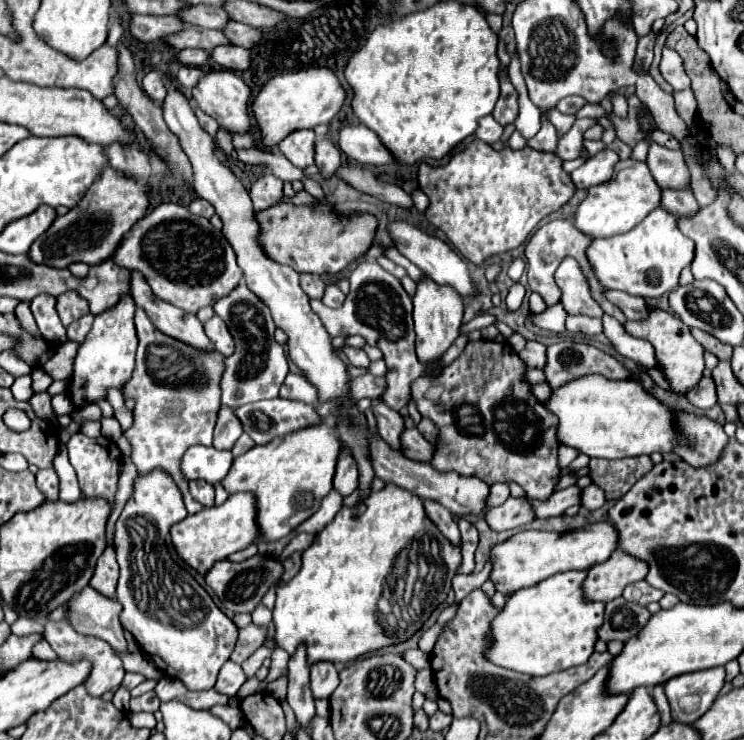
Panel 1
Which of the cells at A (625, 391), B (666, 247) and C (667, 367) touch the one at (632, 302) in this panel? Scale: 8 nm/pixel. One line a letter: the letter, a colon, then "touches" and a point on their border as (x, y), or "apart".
A: apart
B: touches (628, 293)
C: touches (640, 319)

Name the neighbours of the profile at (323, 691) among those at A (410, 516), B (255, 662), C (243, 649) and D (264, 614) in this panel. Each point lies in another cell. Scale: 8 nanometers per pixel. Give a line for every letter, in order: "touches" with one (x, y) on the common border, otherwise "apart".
A: touches (323, 661)
B: apart
C: apart
D: apart

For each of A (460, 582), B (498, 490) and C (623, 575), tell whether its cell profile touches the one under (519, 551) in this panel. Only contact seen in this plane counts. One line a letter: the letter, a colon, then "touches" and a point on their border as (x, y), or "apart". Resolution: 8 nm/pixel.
A: touches (491, 568)
B: apart
C: touches (602, 562)

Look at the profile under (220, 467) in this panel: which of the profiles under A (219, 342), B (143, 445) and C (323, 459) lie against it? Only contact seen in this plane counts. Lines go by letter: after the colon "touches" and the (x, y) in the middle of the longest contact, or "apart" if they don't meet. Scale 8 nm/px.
A: apart
B: touches (184, 454)
C: touches (228, 471)

